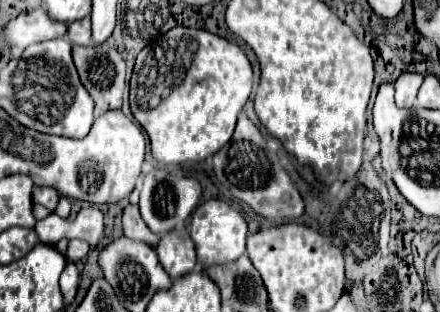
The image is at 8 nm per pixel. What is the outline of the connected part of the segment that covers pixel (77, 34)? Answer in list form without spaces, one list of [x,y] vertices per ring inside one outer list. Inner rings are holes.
[[[86,16],[84,20],[76,20],[68,26],[68,40],[72,44],[80,44],[80,46],[90,46],[92,44],[92,22]]]

